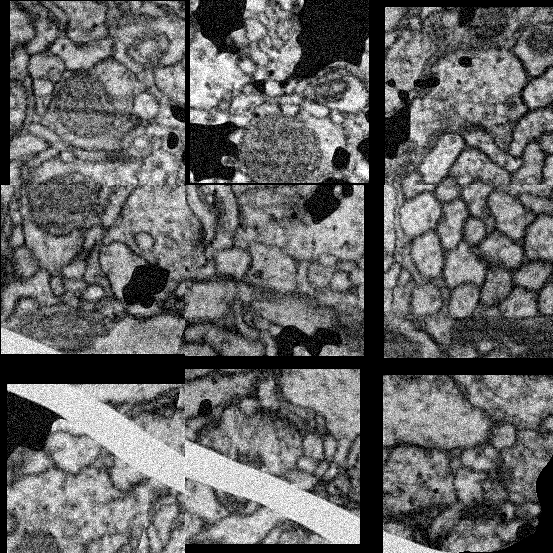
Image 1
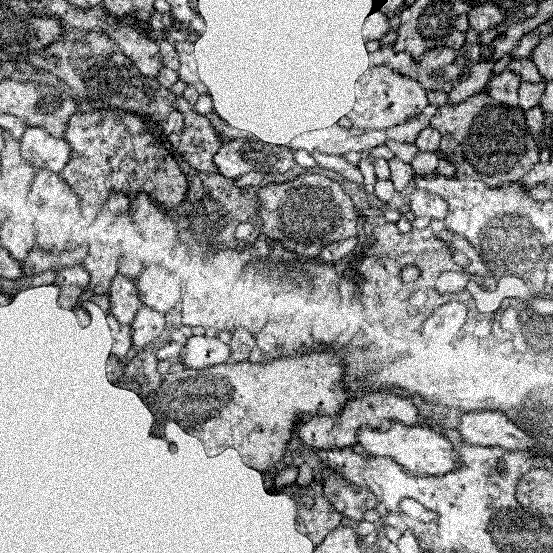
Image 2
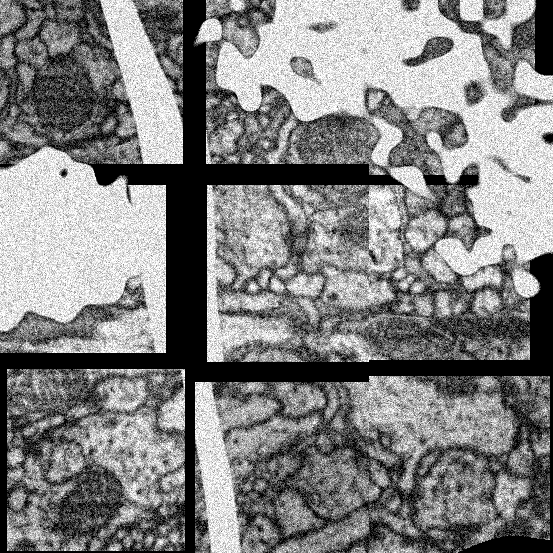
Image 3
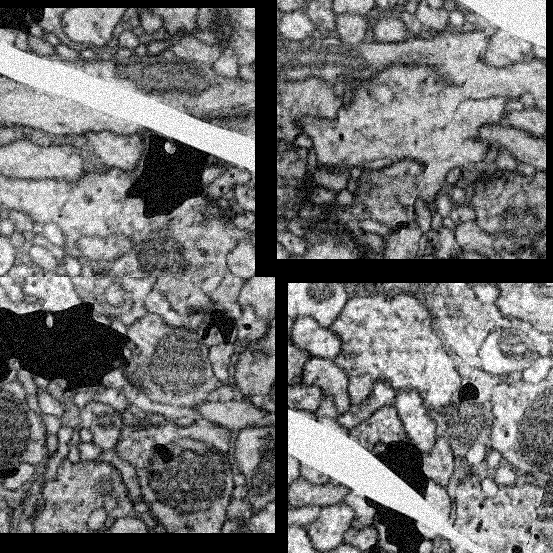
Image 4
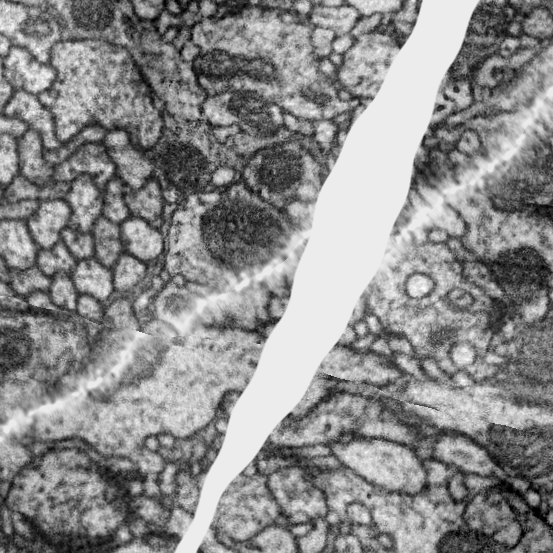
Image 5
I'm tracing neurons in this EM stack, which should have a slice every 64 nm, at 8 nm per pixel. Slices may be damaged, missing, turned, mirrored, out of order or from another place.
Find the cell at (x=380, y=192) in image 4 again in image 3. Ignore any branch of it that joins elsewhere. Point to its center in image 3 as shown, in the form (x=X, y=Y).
(x=458, y=493)

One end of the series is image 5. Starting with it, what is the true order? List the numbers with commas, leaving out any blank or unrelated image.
5, 2, 3, 1, 4

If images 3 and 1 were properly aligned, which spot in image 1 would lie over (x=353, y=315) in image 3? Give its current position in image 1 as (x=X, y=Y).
(x=277, y=295)

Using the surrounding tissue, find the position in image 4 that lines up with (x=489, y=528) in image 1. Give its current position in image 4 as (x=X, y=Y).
(x=319, y=248)

